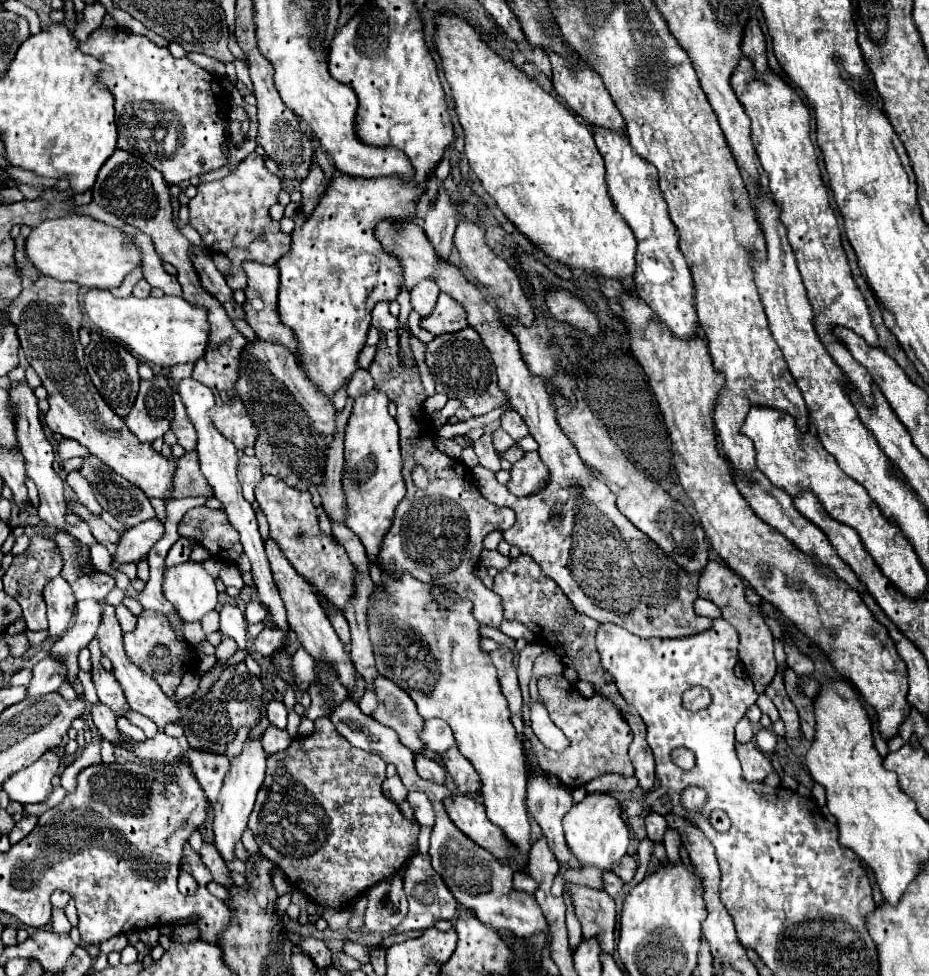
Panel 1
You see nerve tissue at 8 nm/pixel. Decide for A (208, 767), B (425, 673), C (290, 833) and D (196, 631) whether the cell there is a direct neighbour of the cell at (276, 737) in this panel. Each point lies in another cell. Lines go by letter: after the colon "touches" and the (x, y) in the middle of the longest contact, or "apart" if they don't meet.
A: apart
B: apart
C: touches (281, 750)
D: apart

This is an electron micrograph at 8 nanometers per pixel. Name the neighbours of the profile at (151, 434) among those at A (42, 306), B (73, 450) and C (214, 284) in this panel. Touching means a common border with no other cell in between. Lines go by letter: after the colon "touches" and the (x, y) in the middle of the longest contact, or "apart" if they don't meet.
A: touches (133, 433)
B: apart
C: apart

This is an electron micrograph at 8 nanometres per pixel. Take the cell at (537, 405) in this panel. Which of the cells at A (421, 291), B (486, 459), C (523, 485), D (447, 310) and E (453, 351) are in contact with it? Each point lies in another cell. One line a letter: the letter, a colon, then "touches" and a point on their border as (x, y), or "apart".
A: touches (429, 278)
B: touches (487, 468)
C: touches (543, 483)
D: touches (459, 304)
E: touches (491, 360)

